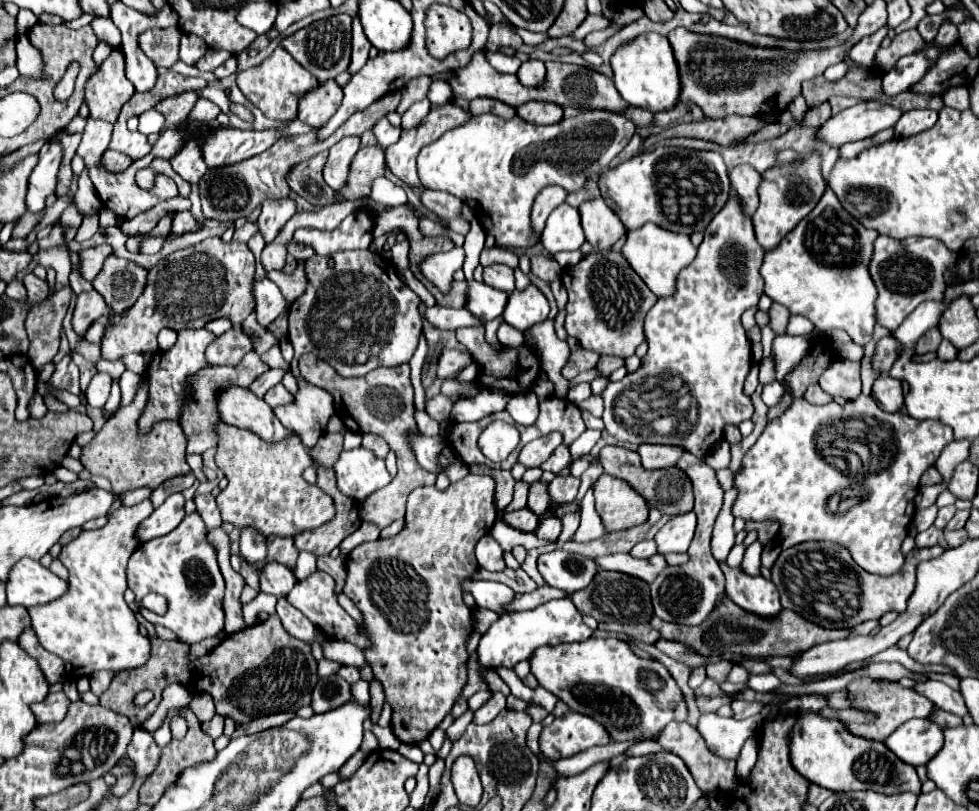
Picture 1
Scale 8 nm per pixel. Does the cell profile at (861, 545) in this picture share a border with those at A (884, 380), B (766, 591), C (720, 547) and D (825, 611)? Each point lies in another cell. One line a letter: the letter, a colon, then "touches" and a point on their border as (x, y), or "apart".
A: touches (882, 408)
B: apart
C: touches (733, 501)
D: touches (851, 556)

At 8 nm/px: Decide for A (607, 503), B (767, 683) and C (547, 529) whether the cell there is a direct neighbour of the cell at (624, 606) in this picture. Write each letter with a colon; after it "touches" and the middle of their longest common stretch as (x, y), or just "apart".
A: apart
B: apart
C: apart

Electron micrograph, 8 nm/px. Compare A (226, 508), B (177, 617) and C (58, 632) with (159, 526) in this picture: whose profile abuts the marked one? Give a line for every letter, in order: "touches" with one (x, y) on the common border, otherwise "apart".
A: apart
B: touches (166, 533)
C: touches (139, 526)

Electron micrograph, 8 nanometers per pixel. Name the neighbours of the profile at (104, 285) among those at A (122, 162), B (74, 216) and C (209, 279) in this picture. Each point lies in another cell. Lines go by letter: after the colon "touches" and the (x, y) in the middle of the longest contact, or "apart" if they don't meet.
A: apart
B: apart
C: touches (136, 299)

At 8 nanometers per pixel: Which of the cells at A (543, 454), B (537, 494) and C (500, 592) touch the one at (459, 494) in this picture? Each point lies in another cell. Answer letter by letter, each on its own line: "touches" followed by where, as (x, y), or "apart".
A: apart
B: apart
C: touches (462, 581)

